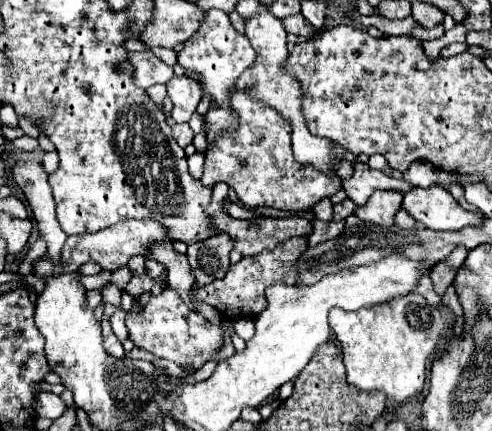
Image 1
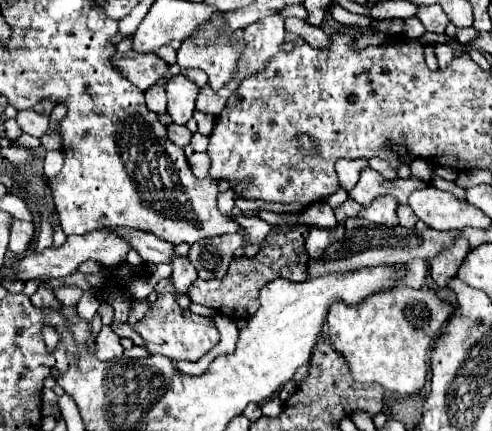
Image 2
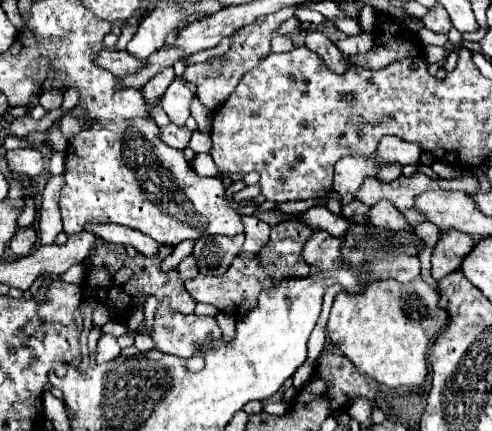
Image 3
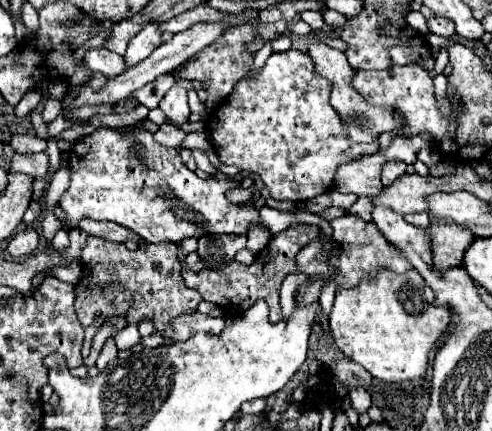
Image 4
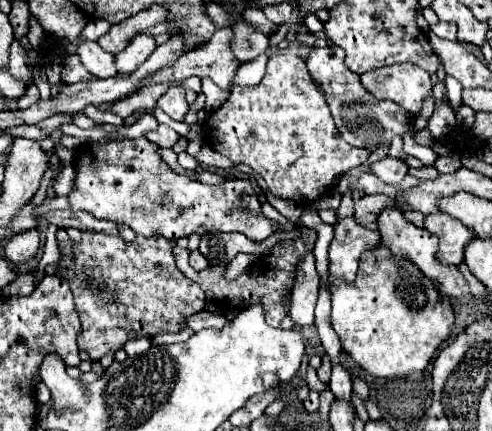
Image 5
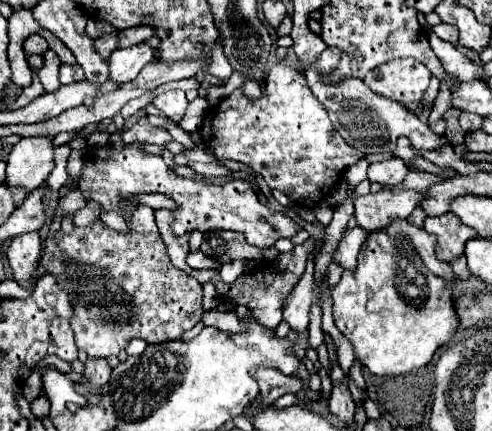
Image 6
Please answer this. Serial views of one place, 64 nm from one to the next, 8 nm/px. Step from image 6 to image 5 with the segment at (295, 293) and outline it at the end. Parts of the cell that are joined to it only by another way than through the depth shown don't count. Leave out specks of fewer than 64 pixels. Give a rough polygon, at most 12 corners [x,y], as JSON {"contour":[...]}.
{"contour":[[314,254],[298,264],[290,312],[300,328],[314,322],[320,276]]}

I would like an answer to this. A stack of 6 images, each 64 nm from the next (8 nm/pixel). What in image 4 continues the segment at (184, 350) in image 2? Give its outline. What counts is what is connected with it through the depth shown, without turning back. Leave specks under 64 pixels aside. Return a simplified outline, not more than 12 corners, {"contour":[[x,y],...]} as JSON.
{"contour":[[206,314],[178,316],[164,336],[174,342],[192,338],[200,330],[220,334],[224,318]]}

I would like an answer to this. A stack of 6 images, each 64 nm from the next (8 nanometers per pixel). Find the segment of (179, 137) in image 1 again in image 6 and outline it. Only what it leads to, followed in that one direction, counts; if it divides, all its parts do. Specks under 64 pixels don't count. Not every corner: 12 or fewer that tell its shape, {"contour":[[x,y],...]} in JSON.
{"contour":[[140,118],[122,132],[126,144],[142,142],[164,146],[172,140],[166,130]]}

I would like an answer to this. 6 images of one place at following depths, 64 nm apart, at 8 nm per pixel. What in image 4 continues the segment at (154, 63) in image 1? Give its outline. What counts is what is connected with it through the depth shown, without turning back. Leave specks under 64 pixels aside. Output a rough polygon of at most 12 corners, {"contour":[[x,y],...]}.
{"contour":[[92,48],[84,64],[106,78],[126,70],[120,54]]}

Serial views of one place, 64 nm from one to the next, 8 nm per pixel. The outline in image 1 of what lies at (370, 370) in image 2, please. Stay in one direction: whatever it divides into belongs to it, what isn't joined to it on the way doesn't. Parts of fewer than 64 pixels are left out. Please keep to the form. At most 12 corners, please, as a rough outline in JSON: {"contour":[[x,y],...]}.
{"contour":[[418,292],[328,322],[348,384],[404,402],[454,326]]}

